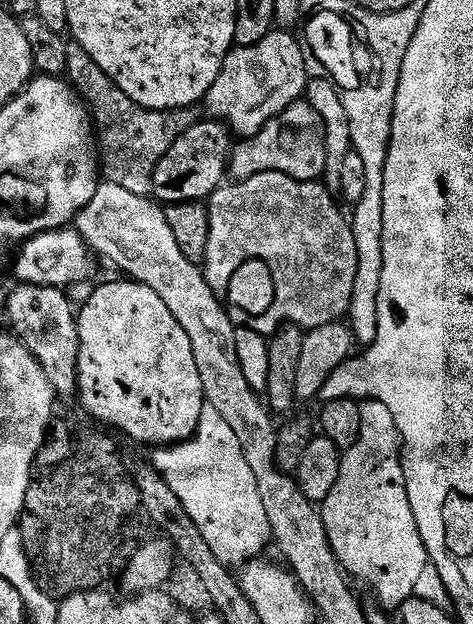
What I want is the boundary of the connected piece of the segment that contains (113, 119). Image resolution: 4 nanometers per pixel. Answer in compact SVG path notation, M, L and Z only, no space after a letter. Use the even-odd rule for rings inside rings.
M75 43L68 46L66 77L88 106L96 134L103 180L131 191L134 195L152 197L154 171L158 163L162 163L162 155L166 155L166 151L174 147L174 139L178 139L178 135L196 124L197 110L147 109L134 103L134 99L130 99L130 95L126 95L126 91L115 85L106 71L102 71L102 67L98 67L98 63L94 63L94 59L86 55L83 47Z

